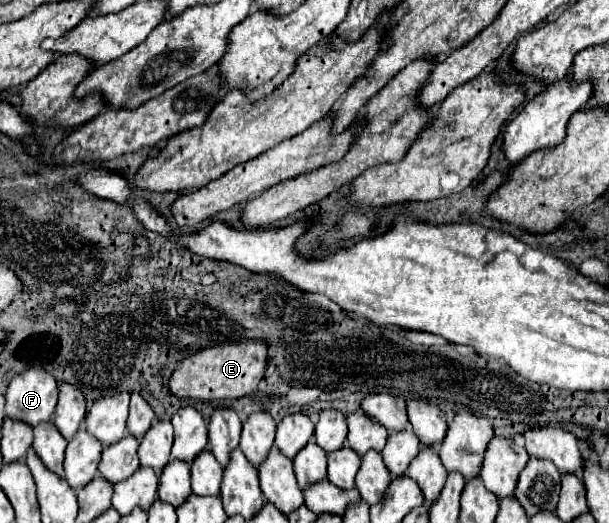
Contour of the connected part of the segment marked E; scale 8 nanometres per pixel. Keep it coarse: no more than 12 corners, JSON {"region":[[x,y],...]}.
{"region":[[266,345],[202,349],[170,377],[178,399],[214,403],[252,395]]}

